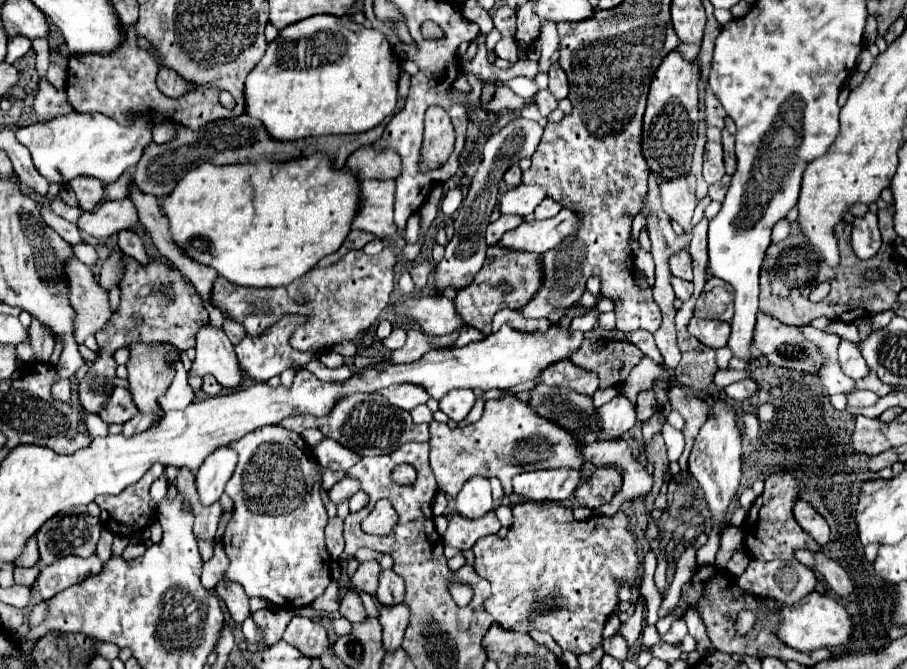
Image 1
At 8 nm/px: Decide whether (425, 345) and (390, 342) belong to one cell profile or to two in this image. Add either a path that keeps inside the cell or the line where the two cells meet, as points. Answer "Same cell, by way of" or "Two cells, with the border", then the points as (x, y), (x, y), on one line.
Two cells, with the border (388, 354), (390, 352), (396, 351), (398, 348), (401, 348), (406, 343), (407, 332), (404, 330), (403, 325)

